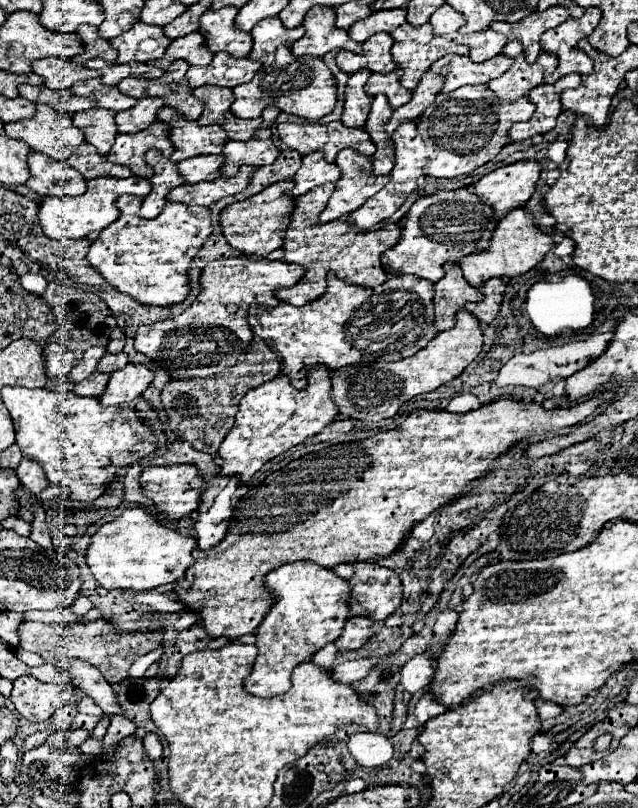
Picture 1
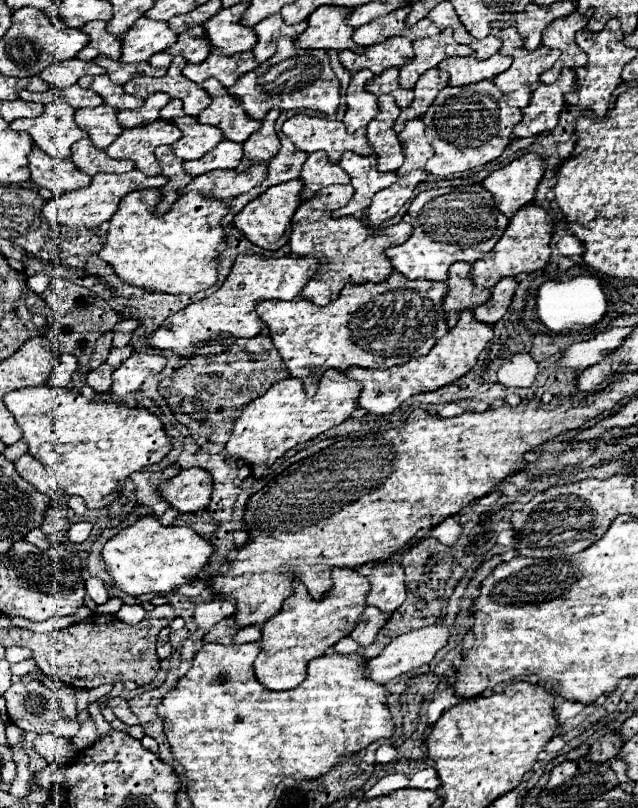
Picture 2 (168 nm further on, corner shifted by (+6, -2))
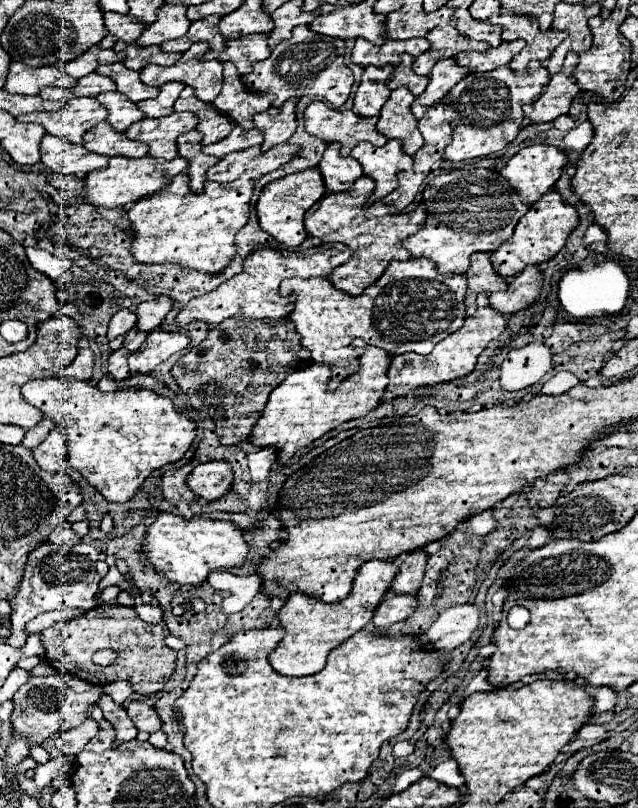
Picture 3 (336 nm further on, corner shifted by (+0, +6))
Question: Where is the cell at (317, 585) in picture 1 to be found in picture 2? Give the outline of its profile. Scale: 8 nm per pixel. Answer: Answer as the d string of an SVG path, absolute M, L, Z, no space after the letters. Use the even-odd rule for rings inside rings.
M350 568L332 570L332 588L322 600L314 600L300 580L292 580L294 594L284 600L282 610L262 624L260 654L254 660L254 672L258 682L268 690L296 688L306 674L310 660L322 656L340 638L348 636L358 624L358 618L366 606L368 580Z

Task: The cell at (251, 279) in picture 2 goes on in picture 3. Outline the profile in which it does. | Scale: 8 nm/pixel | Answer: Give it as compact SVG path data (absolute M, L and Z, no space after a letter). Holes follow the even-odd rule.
M322 244L308 250L292 250L280 252L274 248L260 248L246 256L244 270L234 278L222 282L218 288L208 292L206 296L192 298L186 308L178 314L178 328L188 326L194 320L202 320L210 326L216 326L236 314L244 314L246 318L284 318L294 308L294 296L280 296L278 288L284 278L310 278L310 276L330 276L332 270L352 256L346 244Z

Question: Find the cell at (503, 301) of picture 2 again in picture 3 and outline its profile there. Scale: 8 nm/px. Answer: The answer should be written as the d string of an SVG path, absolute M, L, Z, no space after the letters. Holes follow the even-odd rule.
M530 266L510 280L508 290L490 294L490 306L502 314L516 314L540 298L540 288L542 272L538 266Z

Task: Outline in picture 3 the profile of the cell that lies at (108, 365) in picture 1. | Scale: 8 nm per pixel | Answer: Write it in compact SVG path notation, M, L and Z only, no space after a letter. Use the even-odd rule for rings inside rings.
M136 326L126 334L126 338L124 338L124 346L130 350L130 352L136 352L140 346L142 346L142 342L146 340L146 332L142 332L142 330L138 330Z

